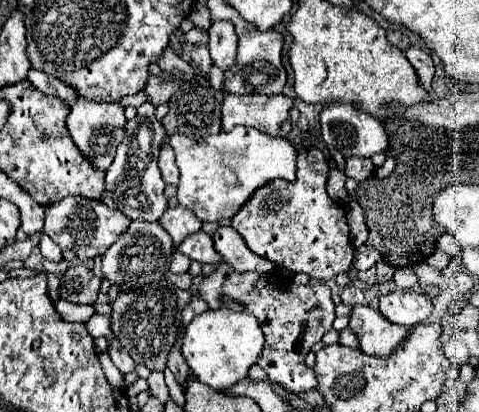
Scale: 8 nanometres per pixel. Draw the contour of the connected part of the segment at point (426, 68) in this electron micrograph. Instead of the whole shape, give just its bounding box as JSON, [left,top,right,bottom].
[405,47,435,91]

